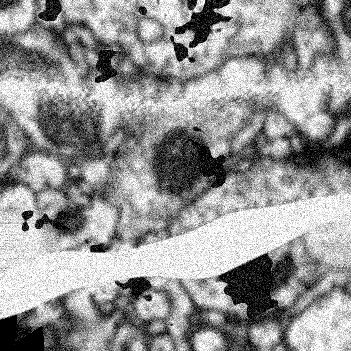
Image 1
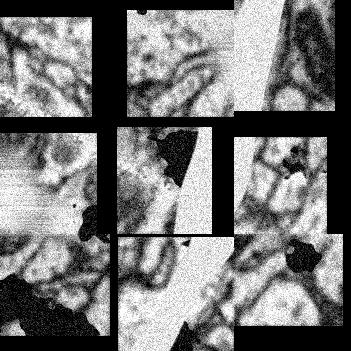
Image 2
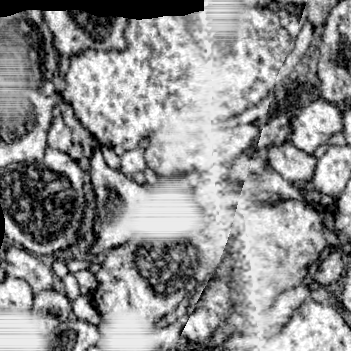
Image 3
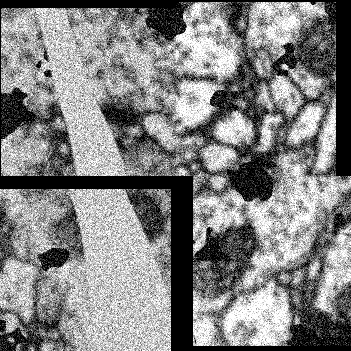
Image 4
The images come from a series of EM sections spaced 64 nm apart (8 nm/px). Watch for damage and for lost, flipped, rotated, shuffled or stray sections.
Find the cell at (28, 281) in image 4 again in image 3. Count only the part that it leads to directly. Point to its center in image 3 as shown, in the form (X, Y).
(64, 349)

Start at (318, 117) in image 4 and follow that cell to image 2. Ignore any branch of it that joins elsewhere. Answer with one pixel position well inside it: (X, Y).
(288, 196)

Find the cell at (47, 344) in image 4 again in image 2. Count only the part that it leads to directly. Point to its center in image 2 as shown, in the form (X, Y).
(70, 299)

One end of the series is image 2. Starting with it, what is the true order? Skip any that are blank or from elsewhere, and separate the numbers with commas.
2, 3, 1, 4

